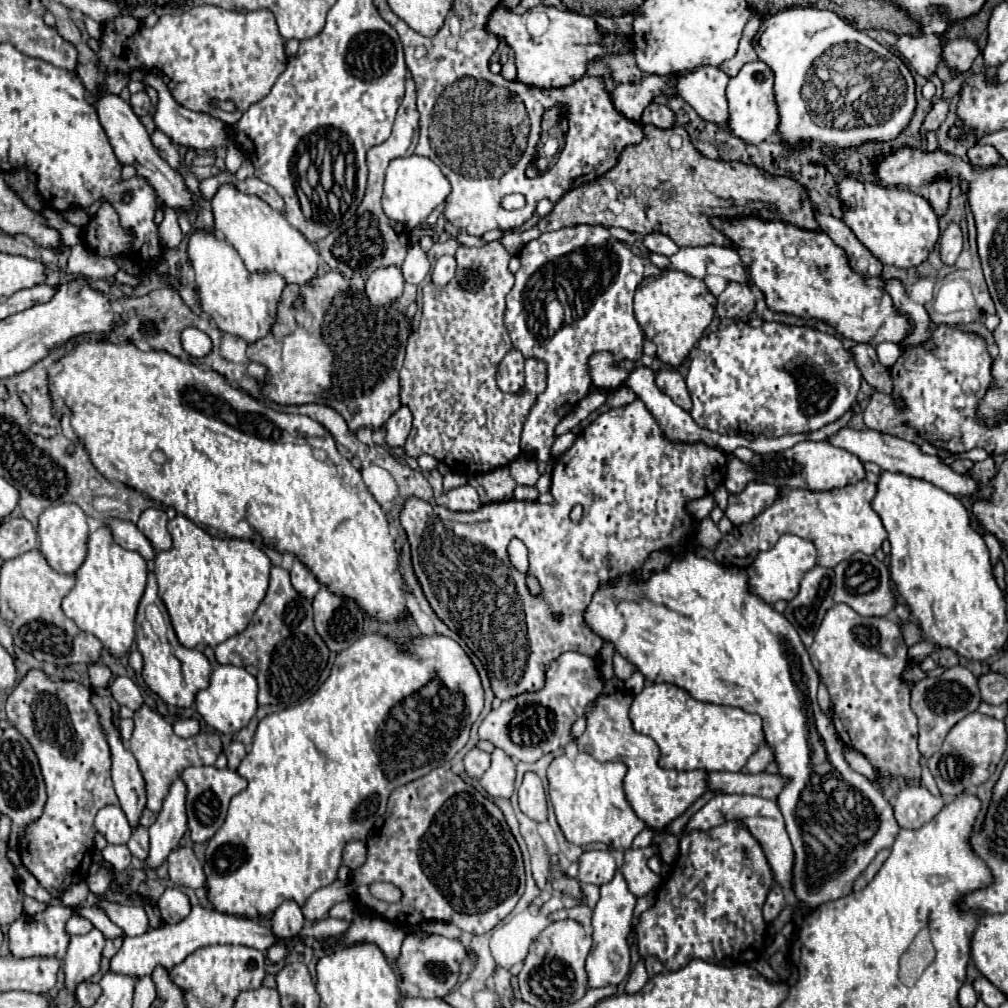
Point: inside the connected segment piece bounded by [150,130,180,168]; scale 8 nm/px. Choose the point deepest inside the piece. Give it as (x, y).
(165, 148)

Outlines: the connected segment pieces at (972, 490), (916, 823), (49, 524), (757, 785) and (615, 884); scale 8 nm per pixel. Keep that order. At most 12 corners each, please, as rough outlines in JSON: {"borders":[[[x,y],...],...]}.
{"borders":[[[844,426],[828,442],[942,488],[976,494],[972,478],[954,472],[914,442],[878,430]],[[926,786],[902,788],[894,804],[900,828],[918,830],[944,808]],[[58,504],[38,522],[40,552],[76,574],[90,528],[78,504]],[[710,772],[710,790],[778,798],[780,774]],[[620,870],[600,886],[586,958],[590,988],[630,972],[636,898]]]}

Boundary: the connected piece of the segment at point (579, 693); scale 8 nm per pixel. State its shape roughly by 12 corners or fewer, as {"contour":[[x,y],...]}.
{"contour":[[566,652],[542,690],[504,700],[478,736],[536,762],[574,742],[604,682]]}

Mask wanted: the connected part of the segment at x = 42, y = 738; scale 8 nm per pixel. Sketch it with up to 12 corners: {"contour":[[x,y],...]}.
{"contour":[[30,670],[6,702],[48,800],[18,842],[54,898],[84,880],[118,804],[76,680]]}

